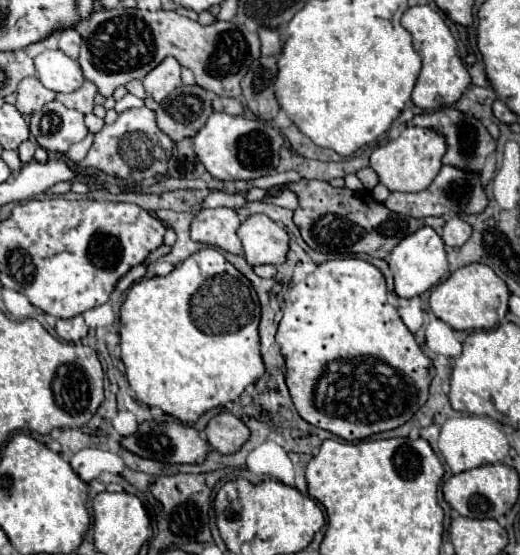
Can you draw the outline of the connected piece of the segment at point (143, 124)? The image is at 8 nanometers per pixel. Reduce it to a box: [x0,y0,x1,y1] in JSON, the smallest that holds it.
[75,107,173,183]

